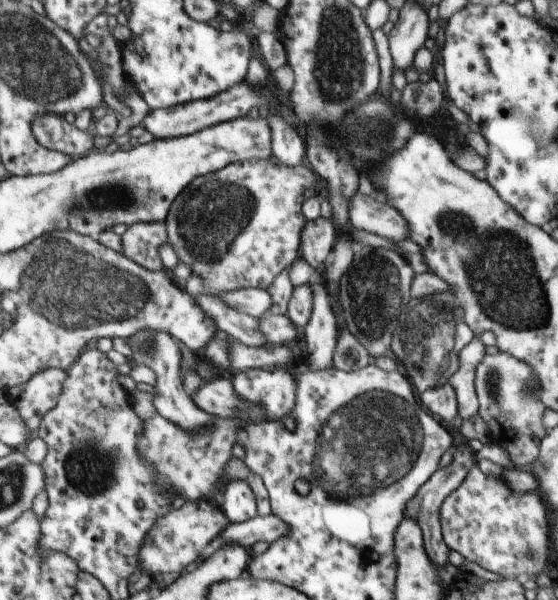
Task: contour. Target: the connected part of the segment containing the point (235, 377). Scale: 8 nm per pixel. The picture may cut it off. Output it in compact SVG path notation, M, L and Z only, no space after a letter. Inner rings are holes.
M285 368L241 370L231 372L230 378L236 395L240 395L248 405L262 405L266 419L272 422L289 415L297 405L297 379Z

